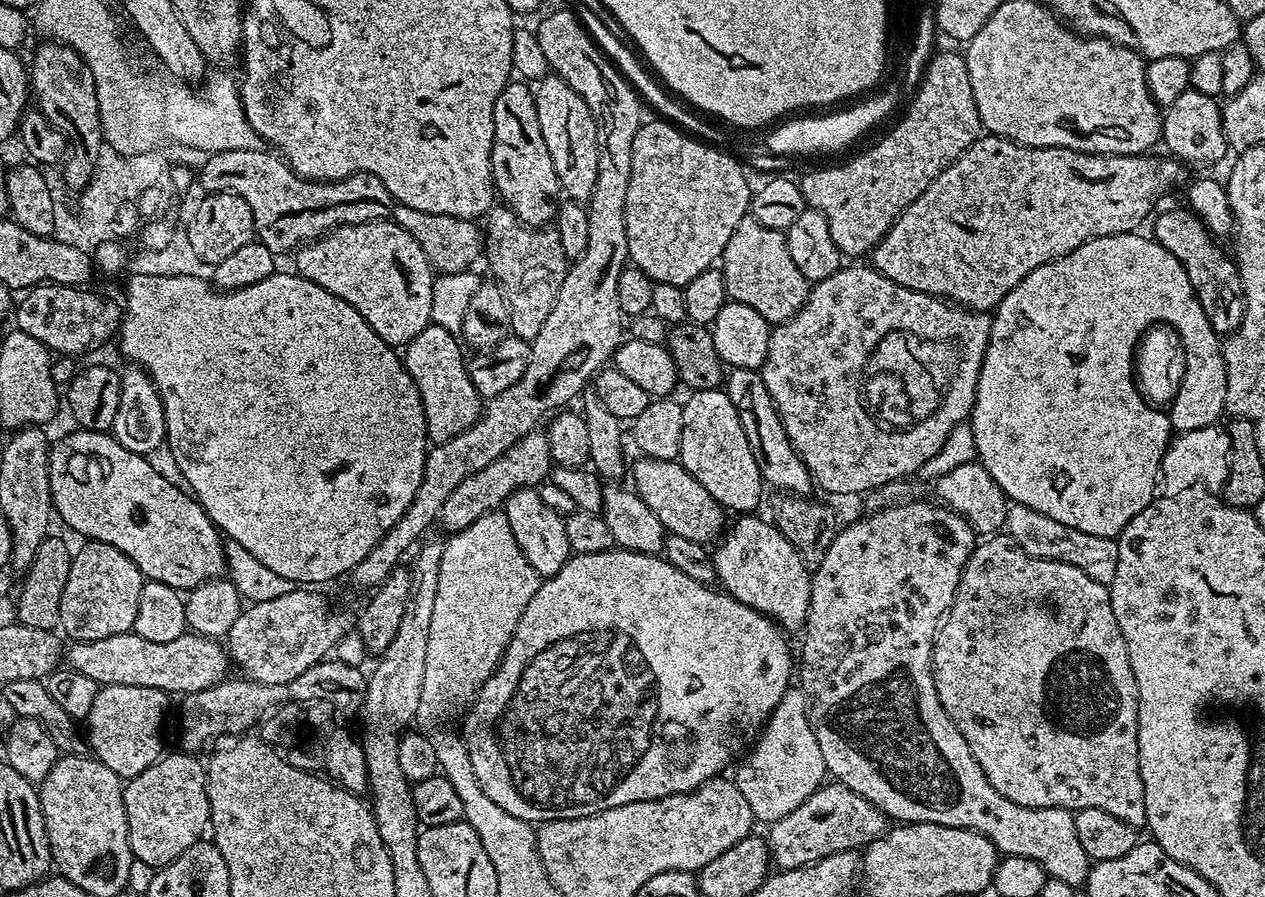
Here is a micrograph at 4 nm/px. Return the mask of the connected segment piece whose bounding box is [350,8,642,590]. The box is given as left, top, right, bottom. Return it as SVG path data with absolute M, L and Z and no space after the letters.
M560 8L557 12L550 13L540 25L535 25L534 31L538 38L538 46L542 46L542 54L546 54L549 69L566 82L570 82L570 86L574 86L578 94L582 94L586 106L590 106L590 114L594 114L594 122L598 130L598 182L594 182L594 194L586 201L589 218L586 250L577 260L571 261L566 278L562 278L562 286L558 289L554 310L550 310L542 330L538 330L538 334L530 341L532 345L530 366L526 366L526 374L522 374L522 378L518 378L518 382L514 382L510 390L502 390L502 394L487 401L474 426L470 426L470 430L462 430L458 438L450 438L446 442L432 444L429 447L428 457L422 470L422 482L418 486L418 494L414 494L414 502L410 502L410 506L406 506L406 514L402 514L402 518L398 518L398 522L394 522L390 530L386 530L378 546L374 546L374 550L370 550L370 554L366 554L366 558L362 558L362 562L358 562L358 566L352 568L350 581L352 580L356 588L368 588L367 590L379 588L380 583L388 577L393 568L403 561L400 559L408 551L409 555L414 546L425 539L424 531L431 524L437 523L446 498L450 498L450 494L454 494L454 490L462 482L466 482L466 478L478 474L478 470L502 458L502 454L506 454L510 446L517 444L522 437L530 434L539 425L536 423L544 415L547 417L571 405L568 403L576 395L577 399L589 387L596 373L615 357L616 349L620 347L626 336L626 317L618 306L618 278L629 263L626 242L626 190L630 187L630 158L634 146L634 134L638 134L642 123L642 117L640 117L642 100L619 68L596 44L575 11L567 12L566 9Z

